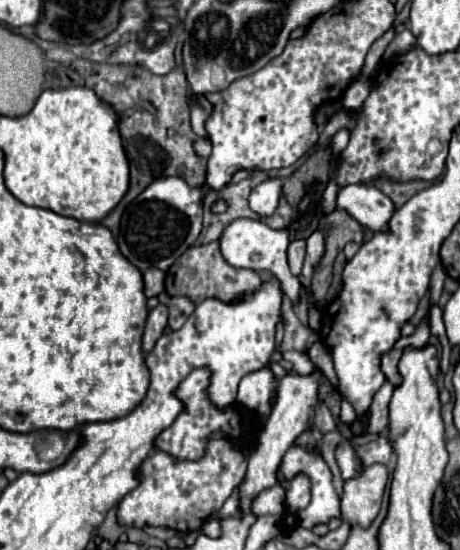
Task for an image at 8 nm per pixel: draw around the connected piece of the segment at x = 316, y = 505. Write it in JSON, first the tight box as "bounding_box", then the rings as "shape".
{"bounding_box":[281,445,339,529],"shape":[[[293,445],[289,449],[289,453],[285,455],[281,475],[287,481],[291,481],[299,473],[305,473],[309,477],[309,481],[311,481],[311,501],[309,501],[309,505],[305,509],[299,509],[295,513],[297,519],[299,519],[299,523],[305,529],[313,529],[317,523],[329,523],[329,519],[339,517],[339,495],[337,495],[337,491],[333,487],[333,475],[331,475],[329,465],[325,463],[325,459],[317,451],[313,451],[313,449],[307,449],[307,447],[301,447],[301,445]]]}

